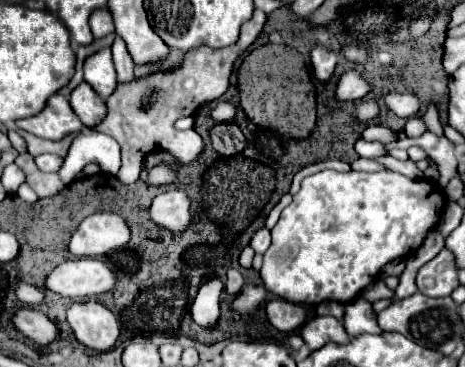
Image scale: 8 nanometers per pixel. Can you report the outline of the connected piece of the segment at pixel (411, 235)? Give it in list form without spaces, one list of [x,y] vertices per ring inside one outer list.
[[[323,170],[307,176],[293,202],[283,210],[279,222],[271,230],[273,242],[265,252],[261,278],[265,288],[275,296],[295,304],[319,304],[325,300],[351,302],[377,280],[385,264],[397,258],[411,258],[427,234],[437,226],[447,198],[443,190],[429,180],[411,180],[391,170],[381,172],[335,172]]]

